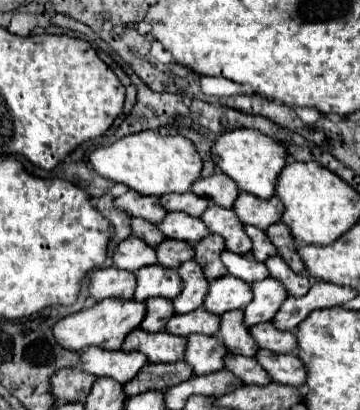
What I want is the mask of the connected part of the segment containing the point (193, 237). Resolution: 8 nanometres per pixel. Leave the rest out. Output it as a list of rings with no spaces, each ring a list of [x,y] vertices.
[[[182,211],[168,213],[164,221],[158,225],[158,229],[168,237],[168,239],[180,239],[180,241],[190,241],[192,245],[208,237],[212,231],[192,215],[186,215]]]

